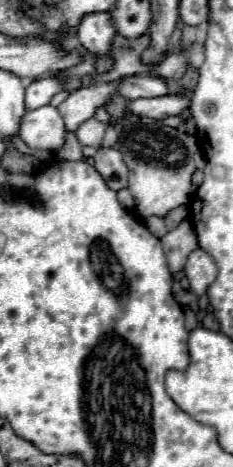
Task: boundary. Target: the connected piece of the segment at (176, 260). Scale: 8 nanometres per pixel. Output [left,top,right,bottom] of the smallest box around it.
[161,220,197,274]

